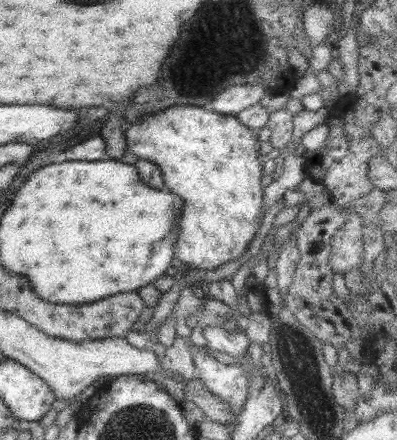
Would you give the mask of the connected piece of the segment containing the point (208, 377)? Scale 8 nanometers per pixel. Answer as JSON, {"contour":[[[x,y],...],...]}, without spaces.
{"contour":[[[204,347],[193,350],[197,378],[213,396],[218,396],[228,406],[232,414],[239,415],[248,397],[250,376],[247,370],[235,364],[220,364],[205,352]]]}

